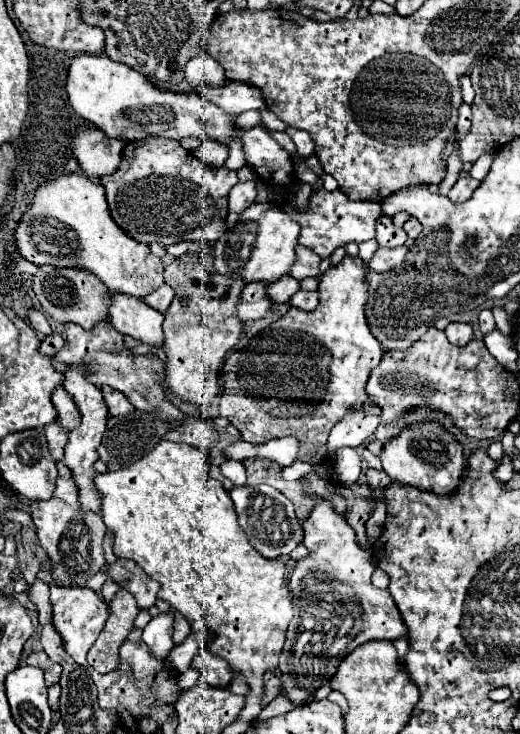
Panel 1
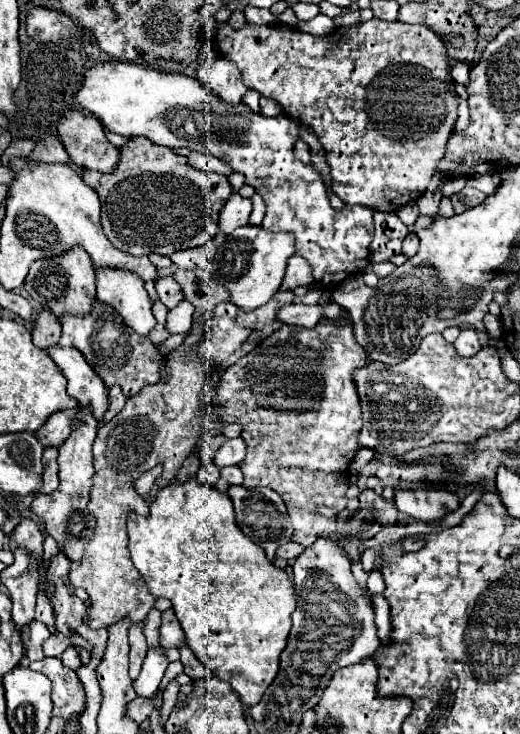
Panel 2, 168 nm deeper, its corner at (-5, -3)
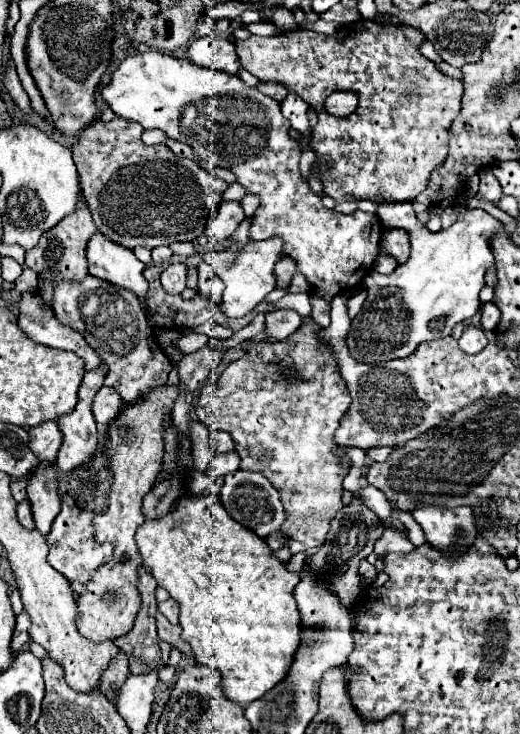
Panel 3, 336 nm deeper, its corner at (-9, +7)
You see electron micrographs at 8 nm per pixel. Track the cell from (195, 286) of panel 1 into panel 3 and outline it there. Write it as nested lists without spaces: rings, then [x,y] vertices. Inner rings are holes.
[[[163,385],[161,389],[149,389],[145,397],[139,397],[135,403],[127,405],[121,415],[117,415],[107,427],[107,469],[113,473],[113,483],[107,493],[107,511],[93,517],[95,541],[99,545],[111,543],[115,547],[115,555],[109,563],[97,569],[89,583],[87,593],[77,599],[77,627],[81,635],[91,641],[117,639],[129,629],[133,629],[133,621],[141,607],[141,593],[137,593],[137,569],[143,563],[135,545],[135,531],[145,521],[145,513],[141,509],[143,497],[151,491],[163,467],[163,431],[165,417],[171,415],[173,403],[181,391],[181,385]]]

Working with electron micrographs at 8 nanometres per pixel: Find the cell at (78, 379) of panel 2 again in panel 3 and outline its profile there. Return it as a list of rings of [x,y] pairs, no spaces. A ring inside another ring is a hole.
[[[23,293],[19,307],[19,327],[35,341],[51,348],[73,351],[85,361],[87,369],[95,369],[101,365],[97,353],[85,343],[81,333],[61,325],[51,311],[41,309],[39,293]]]

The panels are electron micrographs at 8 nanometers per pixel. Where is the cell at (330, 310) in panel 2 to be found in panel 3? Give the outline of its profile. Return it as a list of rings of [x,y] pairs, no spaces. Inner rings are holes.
[[[275,309],[271,313],[267,313],[265,325],[267,325],[267,335],[271,341],[281,341],[287,335],[291,335],[305,317],[301,317],[297,311],[293,309]]]

